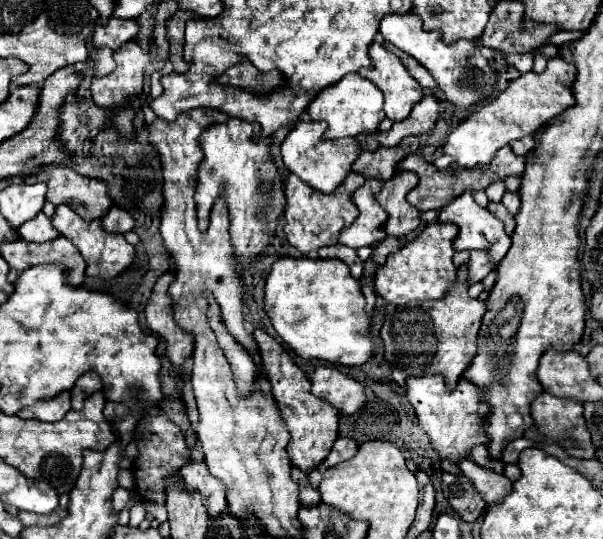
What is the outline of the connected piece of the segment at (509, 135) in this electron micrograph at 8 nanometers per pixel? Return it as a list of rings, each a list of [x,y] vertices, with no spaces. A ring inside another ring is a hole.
[[[560,56],[550,58],[542,74],[536,72],[522,74],[520,78],[510,82],[510,86],[502,94],[498,94],[492,102],[478,106],[468,120],[460,122],[448,136],[446,146],[442,148],[444,154],[452,156],[464,168],[490,166],[498,148],[514,140],[520,140],[528,134],[534,134],[538,128],[546,126],[550,120],[560,116],[566,108],[574,106],[576,100],[572,96],[572,84],[574,84],[574,66],[564,62]]]

